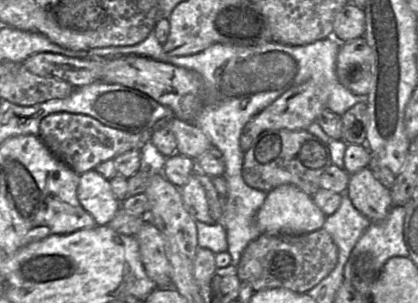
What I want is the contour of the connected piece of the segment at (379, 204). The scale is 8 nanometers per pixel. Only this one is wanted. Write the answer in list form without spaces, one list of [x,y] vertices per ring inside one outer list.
[[[368,167],[350,174],[346,194],[370,222],[383,221],[393,207],[390,190],[378,181]]]

